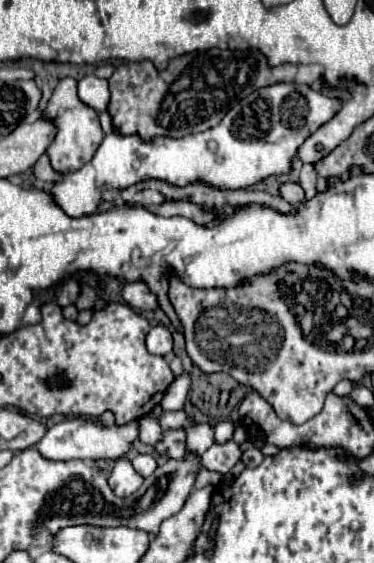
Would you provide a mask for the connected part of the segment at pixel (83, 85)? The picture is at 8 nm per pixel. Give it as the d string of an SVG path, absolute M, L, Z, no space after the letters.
M86 75L84 79L78 81L78 97L86 105L92 105L92 109L96 111L106 109L106 101L110 99L110 91L106 95L106 89L108 89L108 81L96 75Z

